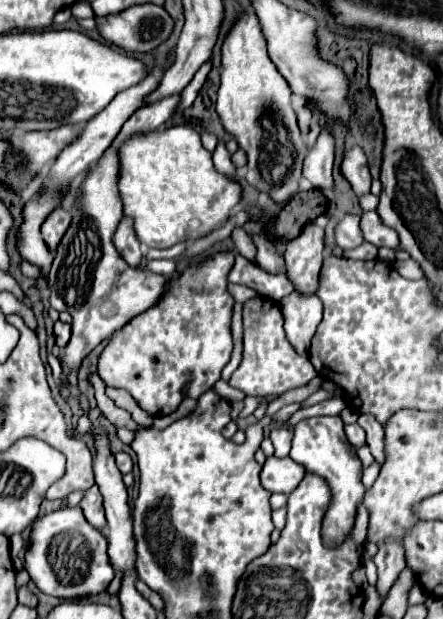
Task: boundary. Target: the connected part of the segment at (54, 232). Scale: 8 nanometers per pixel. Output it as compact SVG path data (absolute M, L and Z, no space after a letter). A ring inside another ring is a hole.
M56 208L56 210L46 218L46 222L42 224L42 230L40 230L40 232L42 232L42 238L44 238L44 242L48 244L50 250L54 250L54 248L58 246L58 242L60 242L60 238L64 236L64 232L66 232L70 220L72 220L72 216L70 216L70 212L64 210L64 208Z

